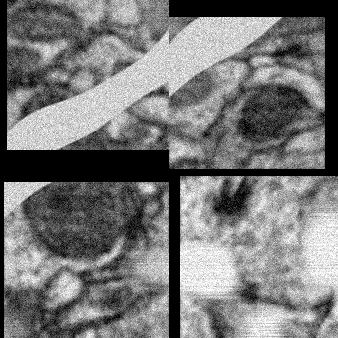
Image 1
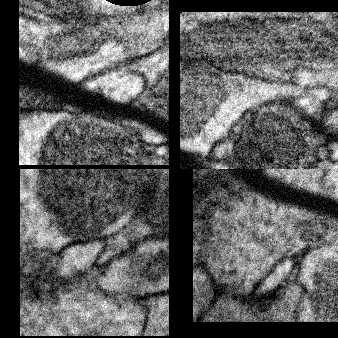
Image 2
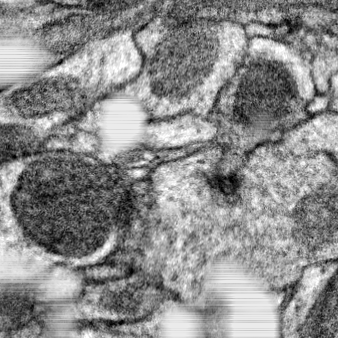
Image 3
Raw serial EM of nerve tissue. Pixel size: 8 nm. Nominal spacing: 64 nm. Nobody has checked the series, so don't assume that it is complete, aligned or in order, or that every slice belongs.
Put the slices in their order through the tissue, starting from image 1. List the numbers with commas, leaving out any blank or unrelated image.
1, 3, 2

